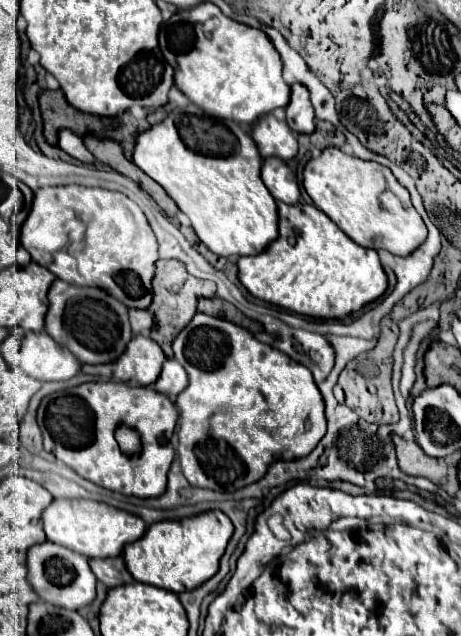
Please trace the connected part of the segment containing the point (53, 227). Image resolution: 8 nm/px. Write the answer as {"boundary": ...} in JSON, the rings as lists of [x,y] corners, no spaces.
{"boundary":[[[78,184],[40,188],[36,192],[36,200],[32,202],[30,214],[22,224],[20,242],[30,252],[34,262],[48,268],[60,280],[76,286],[98,286],[128,308],[148,308],[152,302],[150,282],[154,276],[154,262],[158,260],[158,242],[144,212],[122,192],[86,188]]]}

